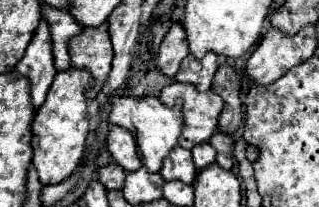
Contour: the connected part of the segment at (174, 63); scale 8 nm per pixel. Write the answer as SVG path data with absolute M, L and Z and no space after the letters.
M173 23L173 27L169 29L169 33L165 35L161 47L159 47L159 69L173 77L179 67L181 61L189 55L189 47L187 47L187 31L183 31L183 23Z

